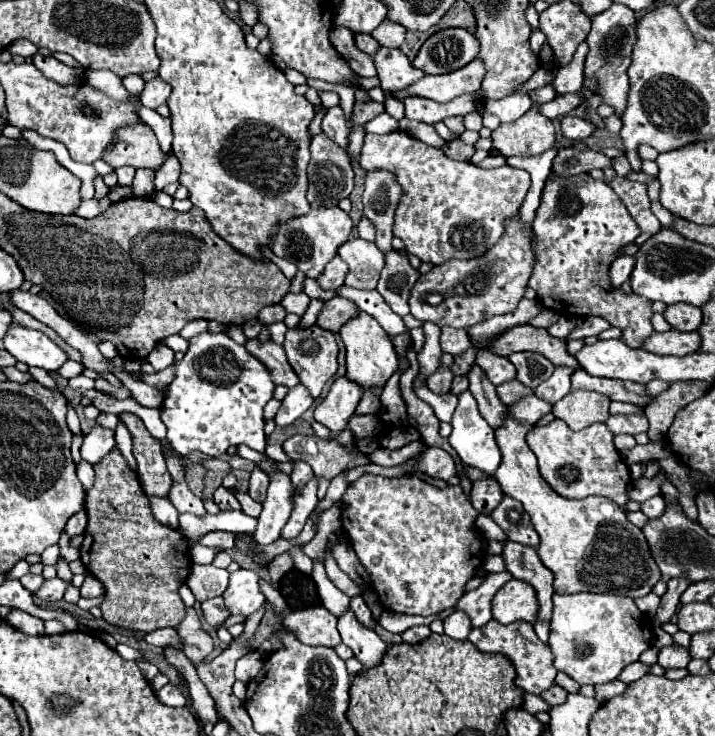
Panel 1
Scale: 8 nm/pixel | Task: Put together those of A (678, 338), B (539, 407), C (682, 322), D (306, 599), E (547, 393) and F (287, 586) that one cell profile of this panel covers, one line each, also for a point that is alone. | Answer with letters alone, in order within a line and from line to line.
A
B
C
D F
E

